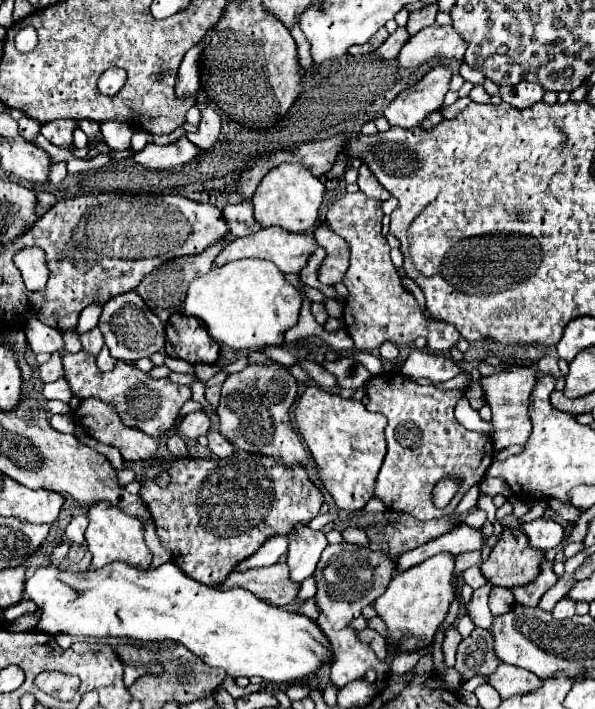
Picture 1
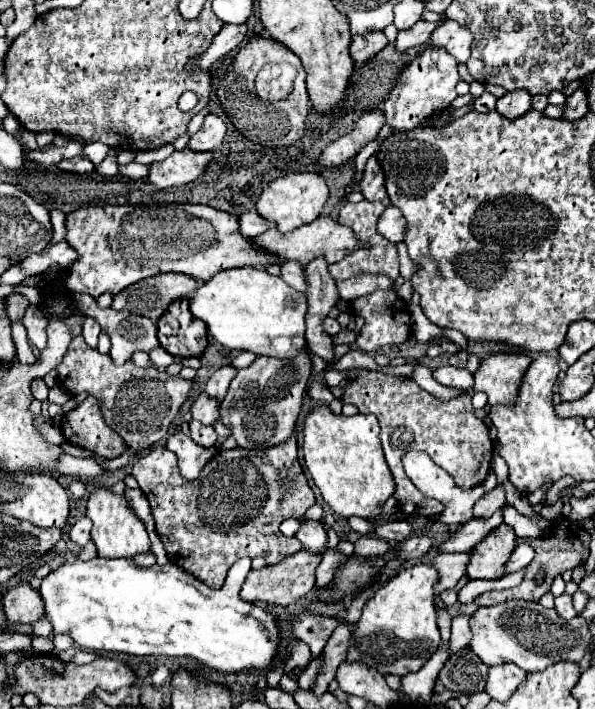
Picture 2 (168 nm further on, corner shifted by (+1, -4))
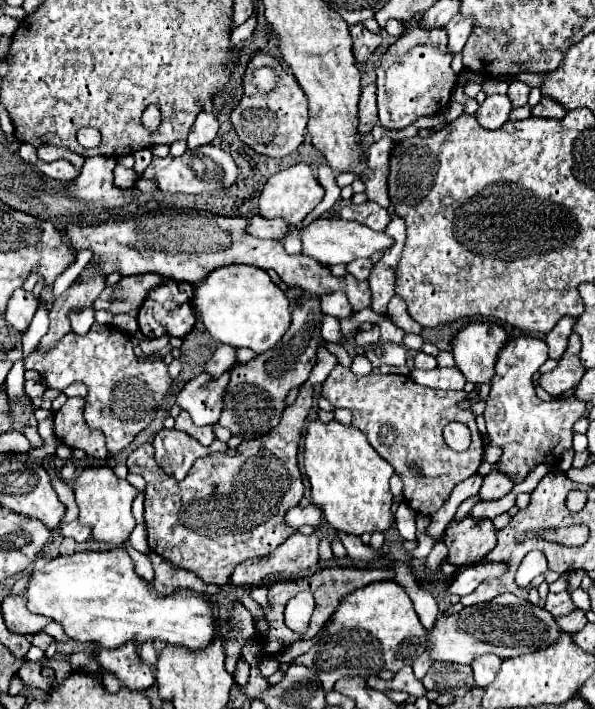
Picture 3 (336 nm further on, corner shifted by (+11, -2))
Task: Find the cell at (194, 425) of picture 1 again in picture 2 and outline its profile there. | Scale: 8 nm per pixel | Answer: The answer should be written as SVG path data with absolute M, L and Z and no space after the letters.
M200 394L192 404L192 420L202 424L214 424L218 420L218 402L210 400L206 394Z

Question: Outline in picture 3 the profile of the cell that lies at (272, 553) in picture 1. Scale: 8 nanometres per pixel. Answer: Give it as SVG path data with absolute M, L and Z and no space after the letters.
M124 548L52 558L42 570L32 572L24 596L30 612L60 622L72 640L96 642L102 648L118 648L134 638L140 644L154 640L198 650L206 648L212 636L226 626L218 618L216 606L192 590L176 590L168 596L156 592L152 582L144 582L134 572Z

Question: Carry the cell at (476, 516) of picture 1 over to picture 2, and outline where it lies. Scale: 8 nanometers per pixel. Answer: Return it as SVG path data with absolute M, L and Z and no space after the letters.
M494 488L490 492L486 492L476 504L474 504L474 518L490 518L494 512L498 512L506 502L504 490L502 488Z

